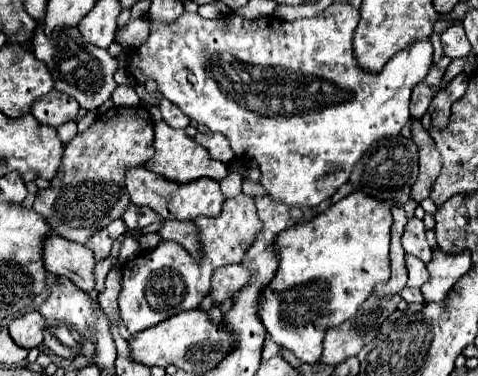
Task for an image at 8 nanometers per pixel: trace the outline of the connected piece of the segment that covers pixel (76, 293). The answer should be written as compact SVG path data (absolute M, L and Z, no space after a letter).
M55 278L51 286L49 298L37 308L37 312L45 318L45 334L43 334L43 344L57 356L63 358L73 358L73 356L91 356L95 352L95 314L93 314L93 302L85 292L81 292L69 278Z

